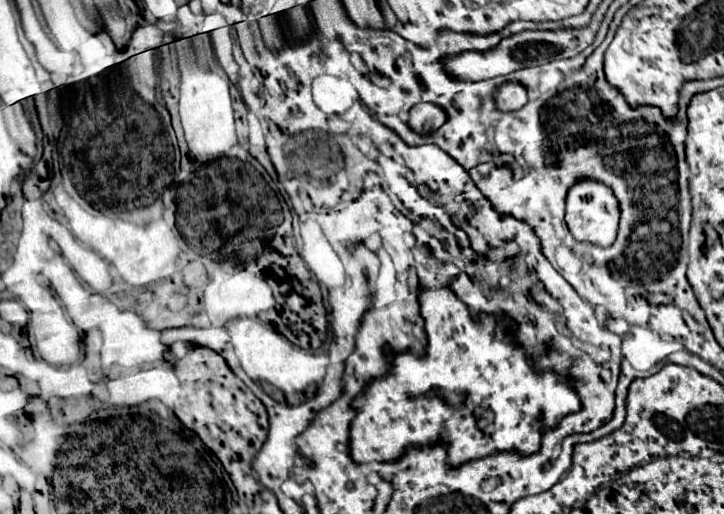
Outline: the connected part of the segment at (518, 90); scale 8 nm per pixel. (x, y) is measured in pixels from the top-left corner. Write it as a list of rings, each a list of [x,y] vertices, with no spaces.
[[[507,81],[503,83],[497,91],[495,91],[495,107],[499,111],[515,111],[515,109],[521,109],[527,101],[529,101],[529,95],[527,95],[527,87],[519,85],[517,81]]]

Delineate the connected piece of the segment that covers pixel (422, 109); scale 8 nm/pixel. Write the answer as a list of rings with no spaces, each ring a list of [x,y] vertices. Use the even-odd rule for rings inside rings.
[[[419,103],[409,111],[409,125],[419,133],[431,133],[439,129],[447,121],[447,113],[439,109],[439,105]]]

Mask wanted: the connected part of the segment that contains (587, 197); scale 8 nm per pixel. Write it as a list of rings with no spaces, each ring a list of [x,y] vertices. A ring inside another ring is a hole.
[[[579,179],[567,193],[565,223],[577,241],[589,241],[599,247],[611,247],[615,243],[615,233],[619,229],[619,199],[605,183],[597,179]]]

